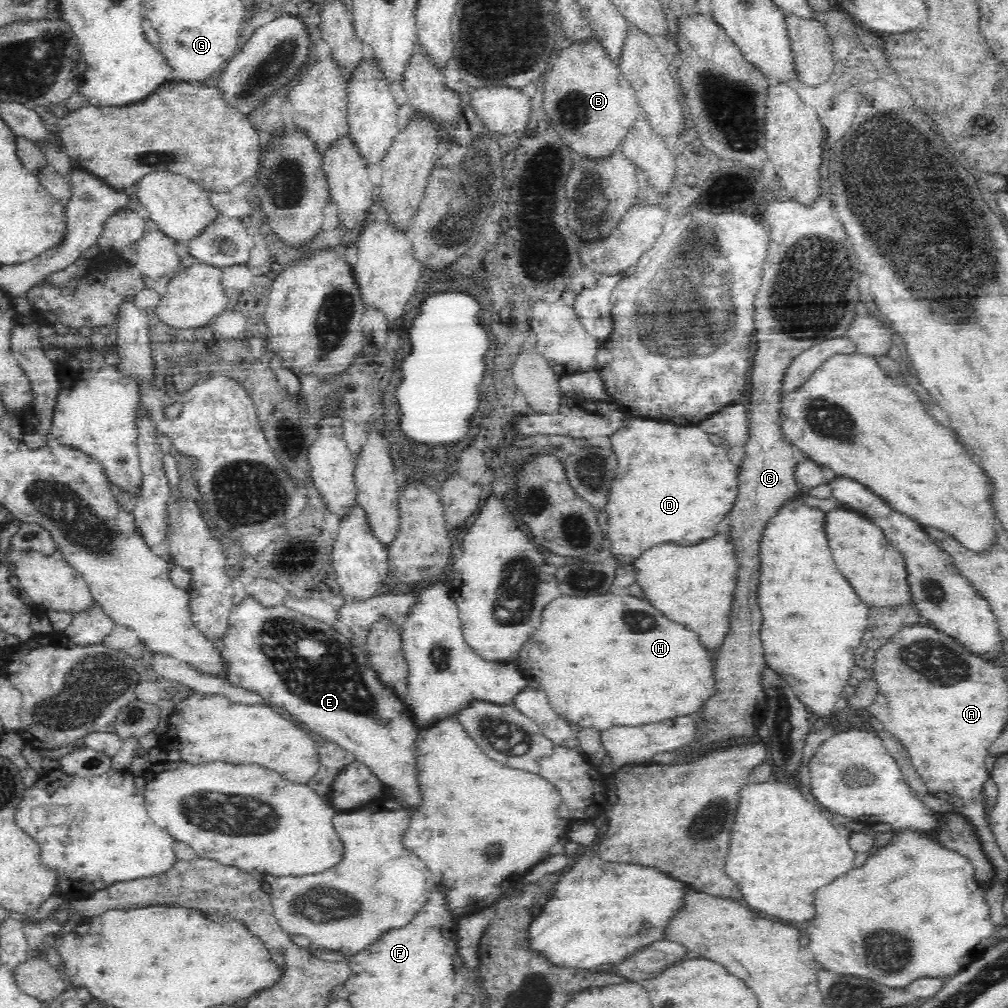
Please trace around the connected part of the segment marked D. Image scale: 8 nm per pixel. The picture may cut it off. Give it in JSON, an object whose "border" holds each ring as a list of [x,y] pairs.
{"border":[[[626,415],[623,417],[623,425],[612,433],[610,442],[612,443],[611,449],[616,454],[618,466],[616,468],[616,476],[610,484],[610,492],[608,492],[608,502],[606,502],[606,512],[608,512],[608,528],[606,528],[606,538],[610,542],[610,552],[618,558],[620,564],[631,563],[634,558],[638,558],[646,550],[658,546],[658,544],[676,544],[676,546],[696,546],[702,540],[712,538],[720,532],[722,520],[730,512],[731,506],[734,504],[735,496],[737,495],[737,480],[736,472],[738,466],[732,464],[728,459],[727,453],[729,451],[726,445],[714,445],[708,439],[708,433],[696,425],[679,425],[668,421],[657,421],[656,419],[644,419],[642,417],[634,417]]]}

